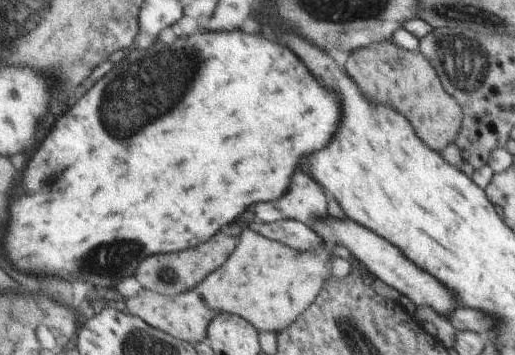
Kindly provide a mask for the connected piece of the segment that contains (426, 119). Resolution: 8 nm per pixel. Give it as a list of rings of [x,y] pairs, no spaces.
[[[383,40],[373,42],[369,47],[361,47],[351,53],[351,57],[345,63],[347,73],[353,77],[353,81],[365,91],[373,103],[389,103],[395,109],[399,109],[411,122],[416,134],[432,149],[441,151],[449,143],[452,143],[462,127],[463,112],[456,99],[443,87],[435,68],[429,60],[418,50],[408,50],[399,47],[395,42]]]

